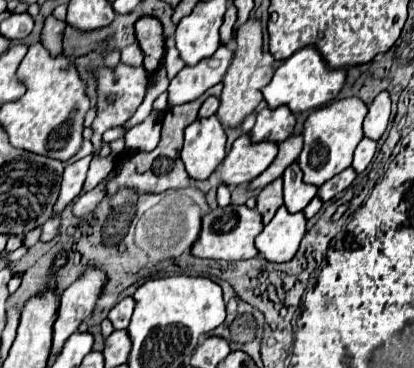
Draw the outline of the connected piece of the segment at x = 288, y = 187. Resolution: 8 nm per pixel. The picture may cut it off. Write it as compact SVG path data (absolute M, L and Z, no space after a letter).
M293 163L283 175L283 197L289 213L303 211L315 195L315 185L305 185L301 181L301 169L297 169L297 163Z

